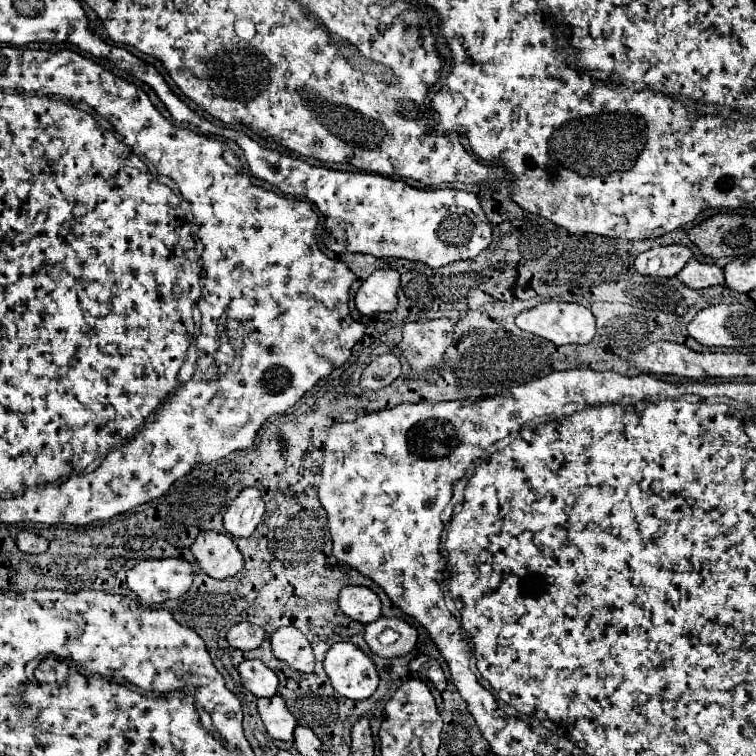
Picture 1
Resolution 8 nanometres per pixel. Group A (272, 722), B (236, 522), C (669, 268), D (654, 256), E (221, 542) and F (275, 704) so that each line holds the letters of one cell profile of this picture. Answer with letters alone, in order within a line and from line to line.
A F
B
C D
E

